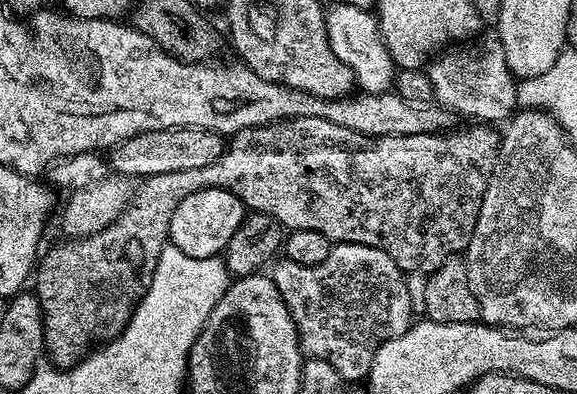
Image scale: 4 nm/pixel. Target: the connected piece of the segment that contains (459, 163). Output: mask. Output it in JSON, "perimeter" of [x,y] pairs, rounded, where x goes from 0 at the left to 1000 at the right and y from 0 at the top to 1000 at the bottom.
{"perimeter":[[[499,299],[494,310],[475,310],[470,320],[445,320],[444,325],[423,325],[416,335],[397,343],[385,391],[367,416],[355,426],[331,426],[319,437],[277,437],[277,447],[244,454],[243,470],[234,480],[231,503],[220,518],[217,538],[187,579],[166,589],[158,604],[125,604],[107,609],[102,624],[94,624],[80,647],[71,647],[62,675],[62,693],[55,706],[55,744],[66,756],[73,784],[73,863],[78,896],[85,916],[101,934],[120,934],[149,906],[153,891],[165,876],[163,855],[170,863],[189,863],[205,855],[225,815],[229,782],[237,777],[253,746],[255,726],[263,721],[263,701],[274,678],[277,640],[295,612],[295,571],[298,569],[298,538],[305,538],[307,523],[333,487],[347,487],[360,477],[381,477],[388,487],[402,487],[418,508],[428,536],[444,543],[461,543],[468,556],[497,586],[539,584],[555,589],[572,604],[574,617],[608,614],[610,619],[631,619],[645,629],[659,629],[686,660],[686,670],[705,698],[728,695],[744,701],[750,695],[763,670],[769,670],[783,650],[799,647],[811,629],[818,609],[818,589],[825,579],[825,558],[832,548],[832,518],[839,508],[839,487],[846,477],[846,457],[853,447],[856,409],[863,393],[867,340],[849,315],[815,315],[809,330],[782,327],[764,340],[723,340],[721,345],[659,345],[648,350],[641,340],[610,335],[610,325],[589,325],[589,315],[575,315],[575,305],[560,299]]]}

